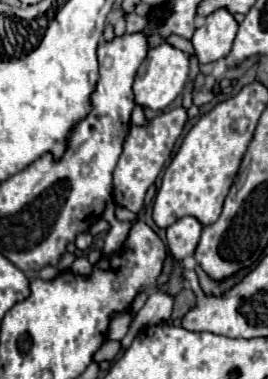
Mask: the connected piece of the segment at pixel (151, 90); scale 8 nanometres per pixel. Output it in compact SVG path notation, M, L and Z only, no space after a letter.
M162 43L154 49L148 51L146 59L142 61L136 81L134 81L134 101L140 107L148 107L152 111L162 111L164 107L168 107L184 89L186 79L190 73L190 59L184 51L180 51L178 47L170 45L170 43Z

